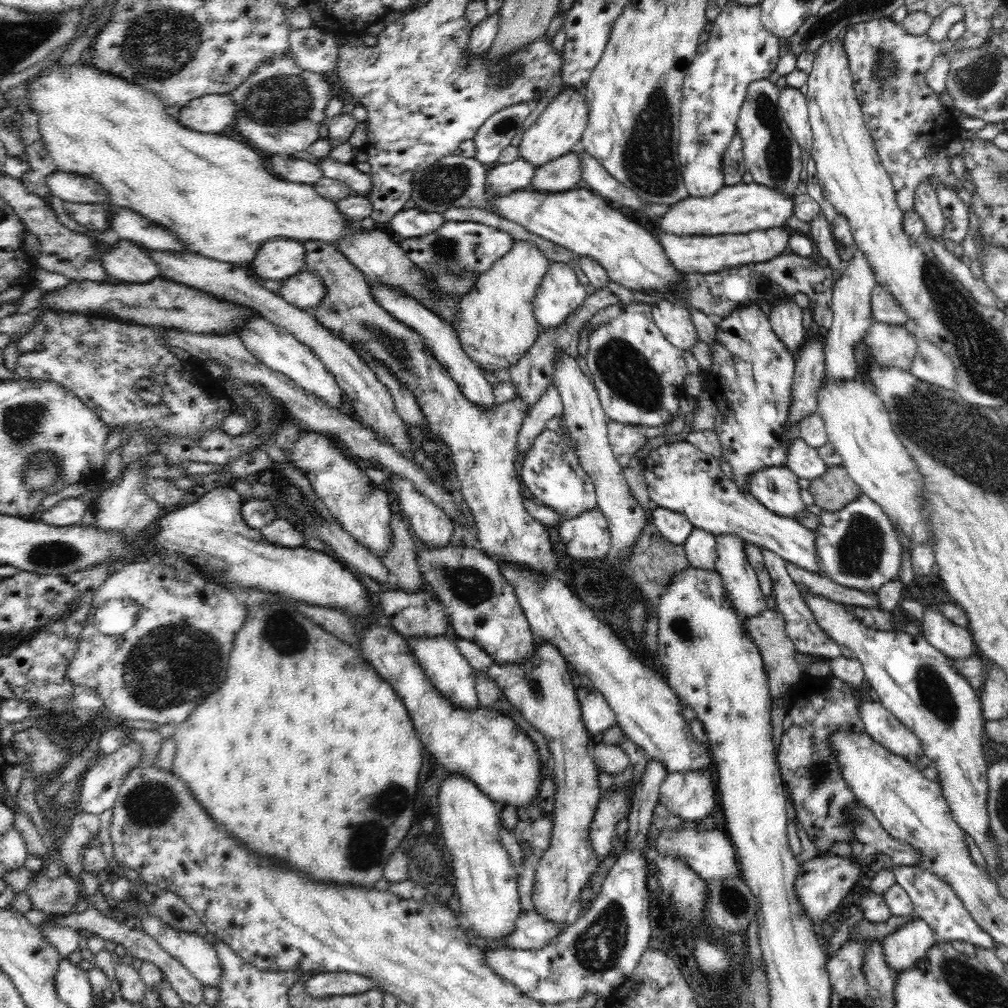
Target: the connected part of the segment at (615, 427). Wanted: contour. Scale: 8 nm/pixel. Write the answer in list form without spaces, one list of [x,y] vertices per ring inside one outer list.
[[[607,420],[607,424],[614,459],[622,469],[627,469],[635,454],[645,446],[647,441],[640,433],[642,428],[640,430],[639,426],[620,424],[613,420]]]

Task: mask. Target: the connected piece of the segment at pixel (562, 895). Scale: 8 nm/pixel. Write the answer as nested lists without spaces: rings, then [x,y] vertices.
[[[536,641],[536,650],[526,664],[492,664],[485,670],[485,678],[491,680],[516,706],[534,728],[546,739],[552,760],[556,783],[550,848],[536,860],[534,884],[530,894],[531,910],[554,925],[566,925],[572,921],[574,911],[586,882],[596,872],[597,858],[587,836],[591,818],[601,800],[598,771],[593,756],[588,752],[590,736],[581,719],[581,703],[576,697],[568,664],[551,644]]]

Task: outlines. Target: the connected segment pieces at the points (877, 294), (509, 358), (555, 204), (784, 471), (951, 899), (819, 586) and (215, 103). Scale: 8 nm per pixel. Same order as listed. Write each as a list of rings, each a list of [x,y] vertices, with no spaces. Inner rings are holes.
[[[878,282],[874,290],[872,290],[871,305],[874,320],[896,325],[904,325],[905,322],[908,322],[909,318],[906,309],[898,303],[898,299],[892,293],[888,292]]]
[[[514,240],[510,252],[506,252],[502,258],[499,258],[484,274],[481,274],[469,288],[468,292],[460,300],[460,318],[456,324],[456,335],[460,339],[462,349],[466,351],[466,356],[470,357],[478,368],[483,367],[490,372],[496,369],[508,369],[534,344],[541,329],[534,315],[534,298],[540,288],[540,284],[552,263],[546,258],[544,252],[535,244],[535,242],[526,242],[524,240]]]
[[[576,186],[565,191],[538,191],[522,187],[486,197],[490,213],[524,226],[527,232],[562,246],[578,257],[590,256],[608,273],[609,280],[640,291],[665,291],[677,279],[675,268],[664,257],[652,229],[641,227],[637,219],[626,217],[598,193]]]
[[[770,467],[756,472],[750,472],[746,478],[746,487],[754,499],[763,504],[766,509],[777,516],[796,518],[802,511],[807,511],[805,504],[800,499],[800,488],[797,483],[798,477],[786,467]]]
[[[900,865],[891,870],[896,879],[895,882],[909,896],[914,914],[929,924],[939,941],[964,940],[973,946],[982,946],[986,949],[995,950],[994,944],[996,943],[994,943],[992,937],[976,925],[968,911],[964,908],[962,901],[951,891],[951,886],[944,884],[933,874],[924,872],[915,866],[907,867]]]
[[[785,561],[785,569],[794,584],[804,587],[810,595],[823,597],[828,601],[844,605],[858,605],[862,607],[875,607],[878,602],[877,595],[864,594],[858,590],[846,589],[834,583],[831,578],[822,573],[806,570]]]
[[[206,94],[190,100],[175,118],[184,128],[202,134],[218,134],[234,120],[229,94]]]

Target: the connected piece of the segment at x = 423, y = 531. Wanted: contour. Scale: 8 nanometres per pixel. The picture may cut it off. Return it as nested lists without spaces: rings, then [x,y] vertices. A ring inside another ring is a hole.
[[[391,476],[385,487],[400,499],[400,513],[408,523],[412,534],[428,548],[446,548],[452,542],[454,523],[426,497],[414,493],[410,482]]]

